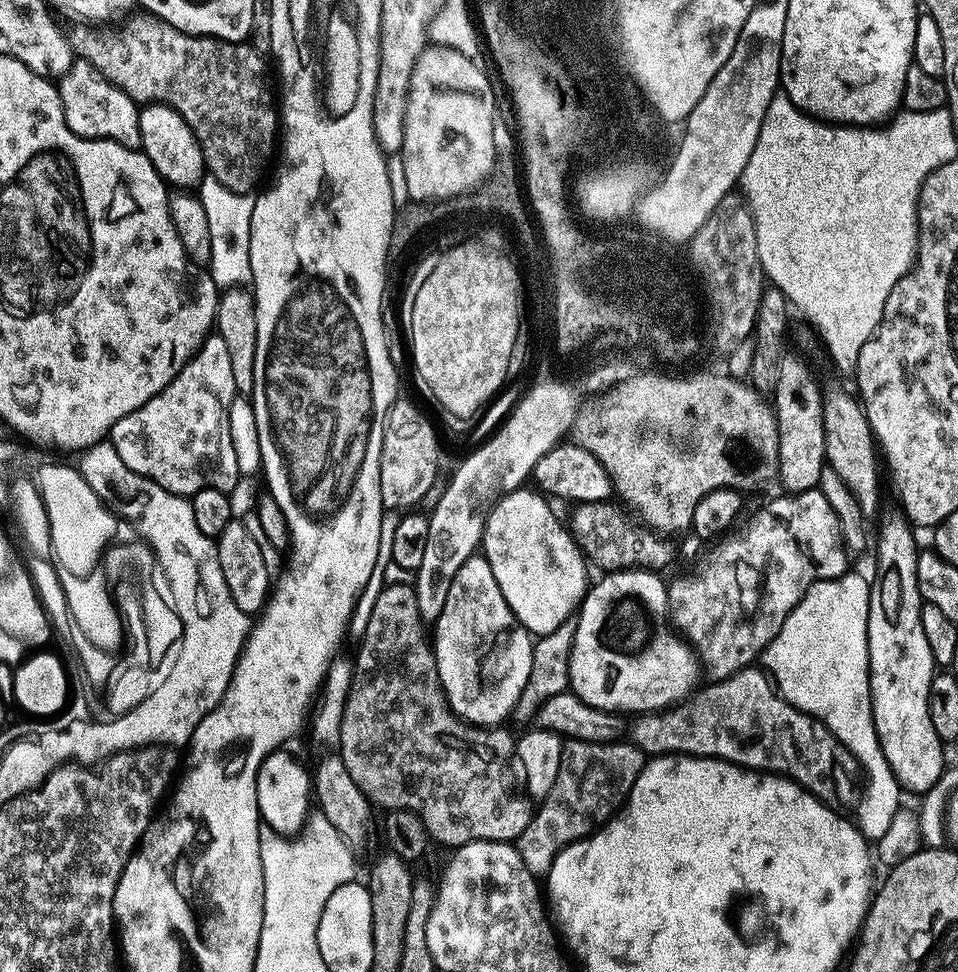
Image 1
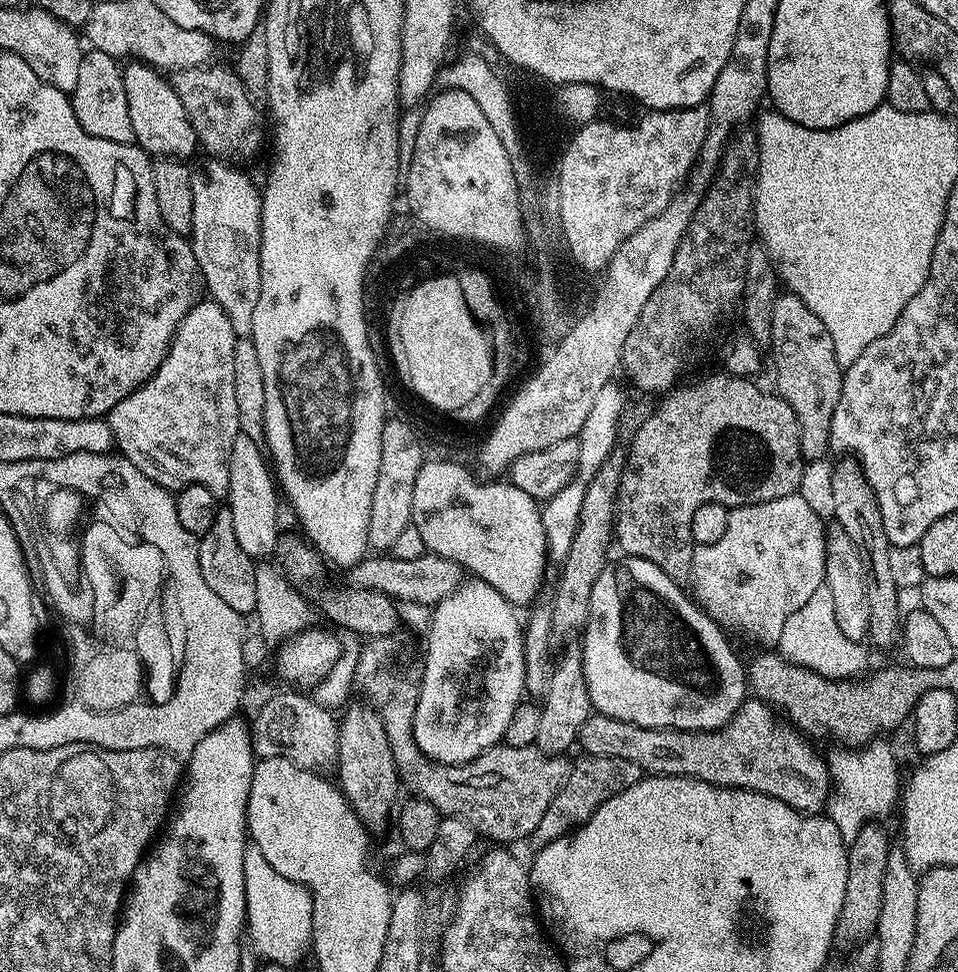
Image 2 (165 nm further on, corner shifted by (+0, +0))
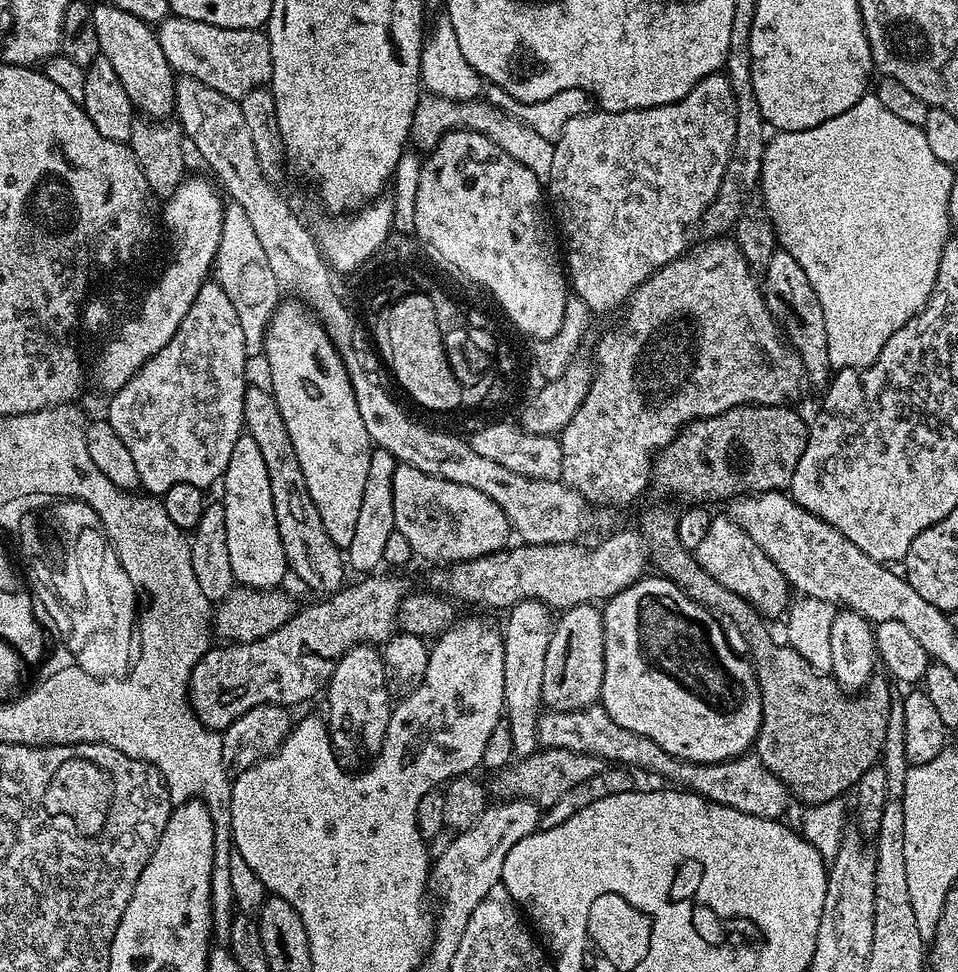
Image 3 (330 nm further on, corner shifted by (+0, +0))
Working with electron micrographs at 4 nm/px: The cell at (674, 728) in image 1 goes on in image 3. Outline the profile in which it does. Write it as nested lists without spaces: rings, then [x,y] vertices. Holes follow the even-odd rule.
[[[603,706],[579,708],[573,712],[545,711],[537,722],[537,741],[540,748],[557,748],[558,750],[574,750],[582,754],[596,756],[599,760],[623,766],[629,770],[641,768],[652,776],[661,776],[669,780],[669,785],[679,786],[689,792],[697,792],[715,804],[725,804],[732,810],[742,810],[746,814],[783,817],[788,808],[790,789],[783,784],[764,763],[754,754],[736,756],[733,760],[723,760],[717,764],[695,764],[677,756],[666,754],[658,742],[646,738],[642,734],[634,734],[634,730],[626,730],[626,726],[618,726],[614,718]]]

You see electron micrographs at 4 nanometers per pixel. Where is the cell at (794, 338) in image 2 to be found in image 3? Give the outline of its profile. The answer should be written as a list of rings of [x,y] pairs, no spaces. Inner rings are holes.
[[[778,250],[762,273],[762,291],[766,306],[780,325],[785,341],[802,362],[807,383],[823,389],[829,383],[832,363],[826,346],[826,318],[822,314],[822,302],[818,302],[818,294],[814,294],[810,278],[806,278],[802,266],[798,266],[788,252]]]

